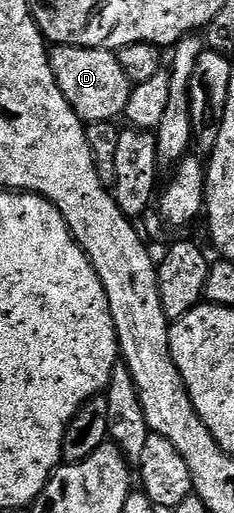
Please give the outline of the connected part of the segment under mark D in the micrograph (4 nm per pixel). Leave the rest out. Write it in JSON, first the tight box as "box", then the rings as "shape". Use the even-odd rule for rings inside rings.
{"box":[50,44,132,124],"shape":[[[59,44],[50,48],[50,65],[64,98],[68,98],[72,110],[83,122],[102,124],[125,113],[132,85],[113,51]]]}

